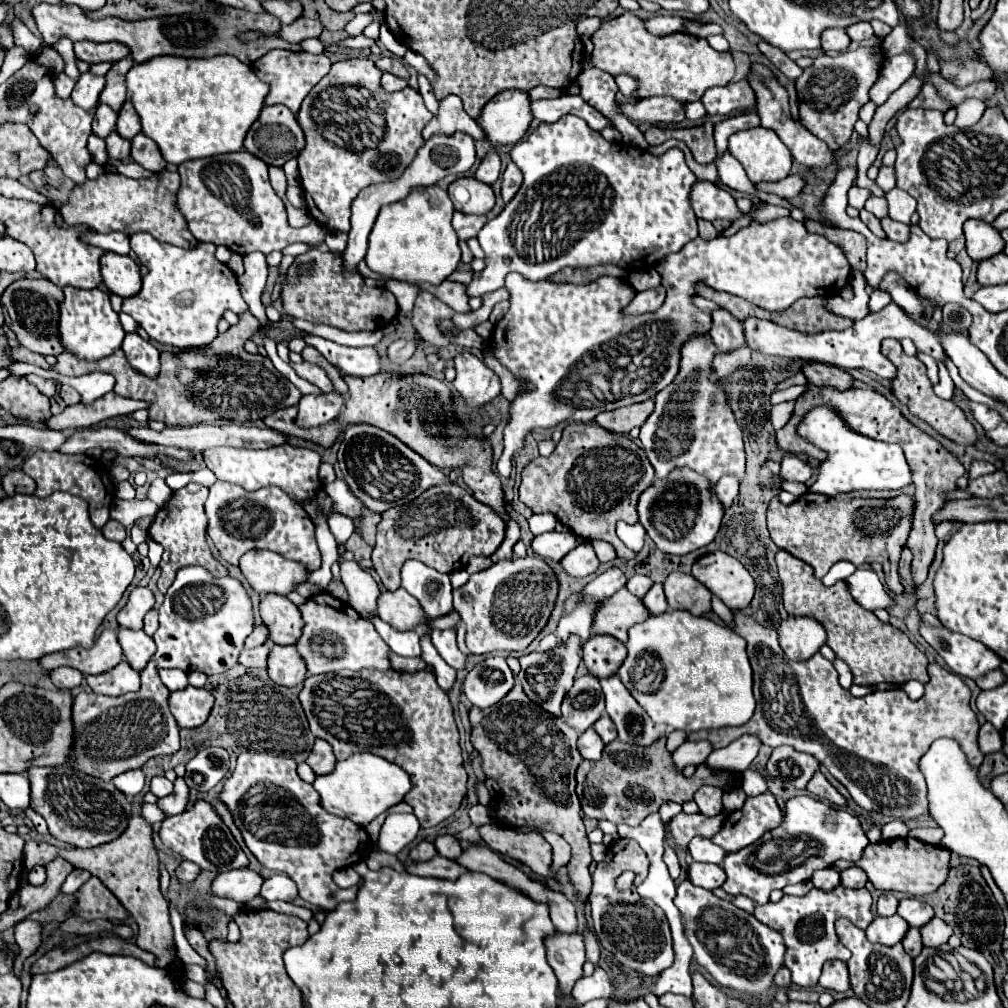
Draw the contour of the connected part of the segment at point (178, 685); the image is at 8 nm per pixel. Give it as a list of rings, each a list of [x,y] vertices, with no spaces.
[[[160,669],[160,679],[170,691],[178,691],[188,685],[188,677],[180,669]]]

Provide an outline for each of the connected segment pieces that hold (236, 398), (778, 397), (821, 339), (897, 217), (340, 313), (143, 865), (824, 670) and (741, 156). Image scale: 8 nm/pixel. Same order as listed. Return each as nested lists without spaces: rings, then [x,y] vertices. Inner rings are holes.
[[[242,313],[238,325],[230,327],[228,333],[218,335],[216,341],[202,349],[192,349],[182,355],[162,353],[162,371],[156,379],[148,379],[142,373],[134,371],[124,353],[118,349],[100,361],[78,361],[70,357],[68,351],[58,355],[58,363],[52,365],[60,375],[86,375],[94,371],[110,373],[116,379],[114,391],[122,397],[142,399],[152,403],[148,409],[152,421],[162,421],[170,427],[176,425],[198,425],[198,423],[216,423],[216,421],[260,421],[266,415],[298,405],[302,393],[282,377],[272,361],[262,355],[250,355],[244,351],[244,343],[248,337],[258,333],[258,321],[252,313]]]
[[[808,383],[806,385],[794,385],[794,387],[788,387],[788,389],[776,391],[772,395],[772,405],[778,405],[782,401],[794,401],[796,397],[800,397],[804,393],[804,389],[808,389]]]
[[[894,303],[886,305],[878,313],[870,313],[864,319],[854,321],[854,327],[848,327],[842,331],[822,331],[822,333],[806,335],[806,333],[794,331],[794,329],[776,325],[772,321],[750,317],[744,321],[744,333],[746,333],[746,341],[748,341],[746,345],[754,351],[762,351],[768,355],[780,355],[780,357],[788,357],[788,359],[808,359],[808,361],[812,359],[812,361],[832,363],[832,365],[838,365],[842,369],[868,369],[882,379],[894,379],[897,373],[896,367],[880,351],[882,341],[888,337],[894,337],[894,339],[909,338],[918,351],[932,355],[937,362],[943,362],[944,359],[944,351],[938,337],[932,335],[922,325],[916,325]]]
[[[900,189],[888,191],[886,201],[888,201],[888,207],[890,207],[890,219],[910,225],[910,217],[916,211],[916,201],[912,197],[908,197],[908,193],[904,193]]]
[[[318,247],[298,255],[296,261],[292,263],[292,267],[288,269],[288,279],[284,281],[284,287],[282,287],[282,301],[284,301],[284,311],[288,317],[300,317],[300,319],[308,319],[314,323],[326,323],[326,325],[332,325],[332,327],[338,327],[344,331],[382,329],[398,313],[398,303],[388,289],[366,287],[364,277],[358,271],[348,273],[348,269],[344,269],[340,255],[334,255],[330,251],[320,251]]]
[[[134,817],[128,823],[128,829],[110,843],[104,843],[94,849],[78,849],[78,847],[64,847],[58,849],[54,845],[48,845],[46,841],[26,841],[24,845],[24,863],[26,869],[32,869],[36,865],[48,865],[54,857],[64,857],[68,863],[72,863],[74,869],[86,869],[92,875],[100,877],[100,881],[110,887],[110,891],[116,895],[116,899],[124,905],[124,909],[136,919],[138,923],[138,937],[136,945],[144,951],[150,951],[156,957],[156,967],[166,969],[168,963],[176,955],[174,937],[172,937],[172,925],[168,915],[168,901],[160,893],[160,873],[158,873],[158,853],[152,841],[152,825],[144,821],[144,817]]]
[[[742,611],[732,613],[732,631],[748,641],[756,711],[748,725],[736,729],[704,729],[690,733],[690,741],[708,739],[714,749],[720,749],[750,733],[758,735],[770,747],[790,745],[796,751],[814,755],[826,765],[862,809],[896,819],[928,815],[926,781],[918,771],[918,761],[938,737],[956,739],[974,767],[980,767],[984,761],[984,753],[978,747],[980,725],[976,713],[970,709],[970,689],[958,675],[938,663],[930,665],[930,681],[924,697],[918,701],[910,701],[902,689],[874,691],[856,699],[840,687],[834,665],[820,653],[808,661],[790,661],[784,657],[772,627],[760,625],[752,615],[744,615]]]
[[[764,127],[738,131],[728,139],[730,153],[742,163],[752,183],[788,177],[792,155],[778,135]]]

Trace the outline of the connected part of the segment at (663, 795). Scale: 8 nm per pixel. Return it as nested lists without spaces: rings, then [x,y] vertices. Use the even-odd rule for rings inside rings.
[[[666,737],[656,741],[656,745],[646,745],[640,749],[640,745],[628,745],[624,741],[612,741],[604,747],[600,761],[582,761],[576,771],[576,793],[580,797],[580,805],[586,817],[594,817],[598,821],[608,819],[612,823],[628,823],[628,825],[640,825],[644,817],[650,813],[656,813],[662,803],[674,801],[674,803],[686,803],[692,801],[694,793],[702,785],[720,787],[722,791],[740,787],[742,775],[736,771],[720,771],[712,769],[706,763],[698,767],[698,771],[692,777],[684,777],[682,771],[676,771],[672,765],[672,753],[666,749]],[[618,753],[630,753],[628,759],[632,761],[646,761],[646,767],[628,767],[618,761]]]

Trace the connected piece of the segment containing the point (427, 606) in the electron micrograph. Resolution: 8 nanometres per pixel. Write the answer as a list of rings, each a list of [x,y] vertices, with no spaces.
[[[410,559],[402,567],[402,587],[418,599],[426,619],[452,613],[452,585],[448,575]]]

